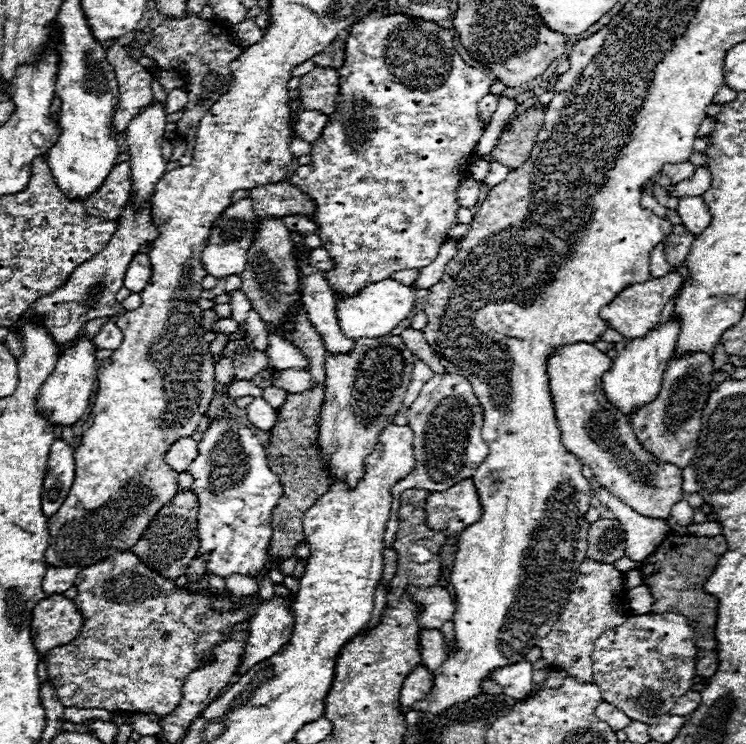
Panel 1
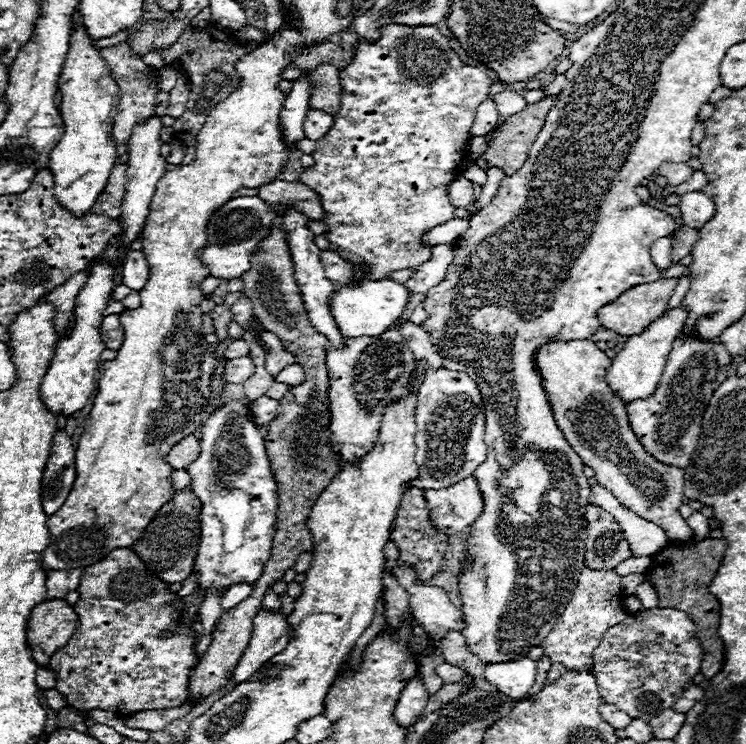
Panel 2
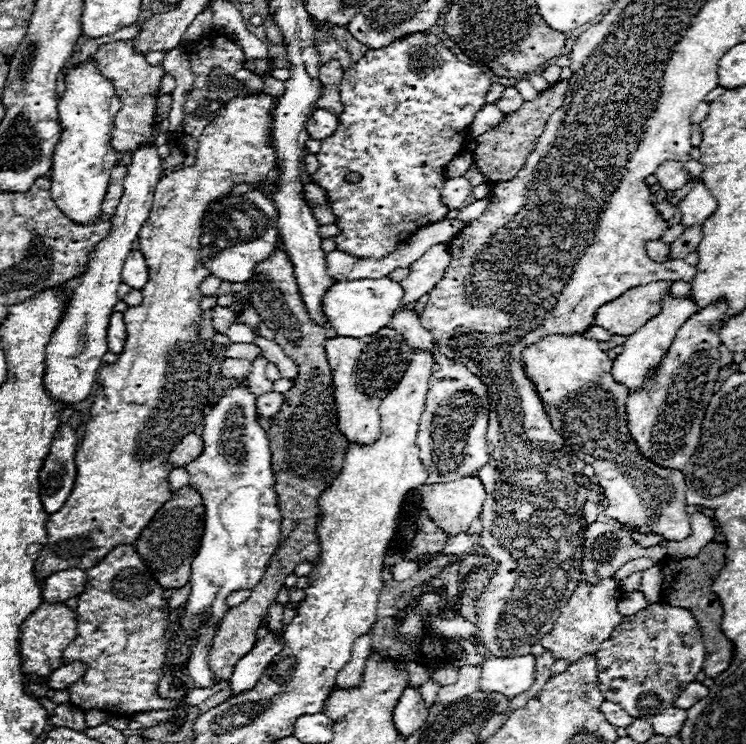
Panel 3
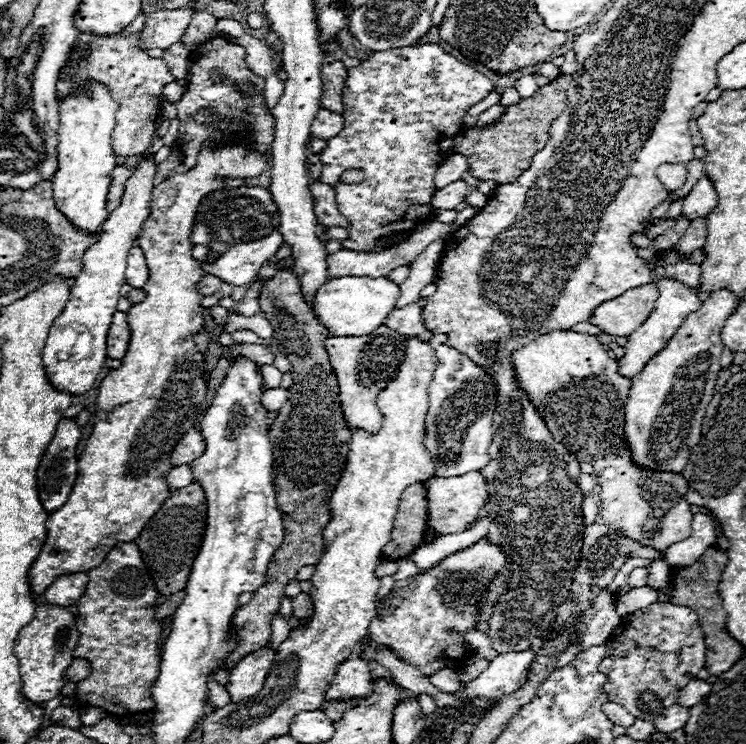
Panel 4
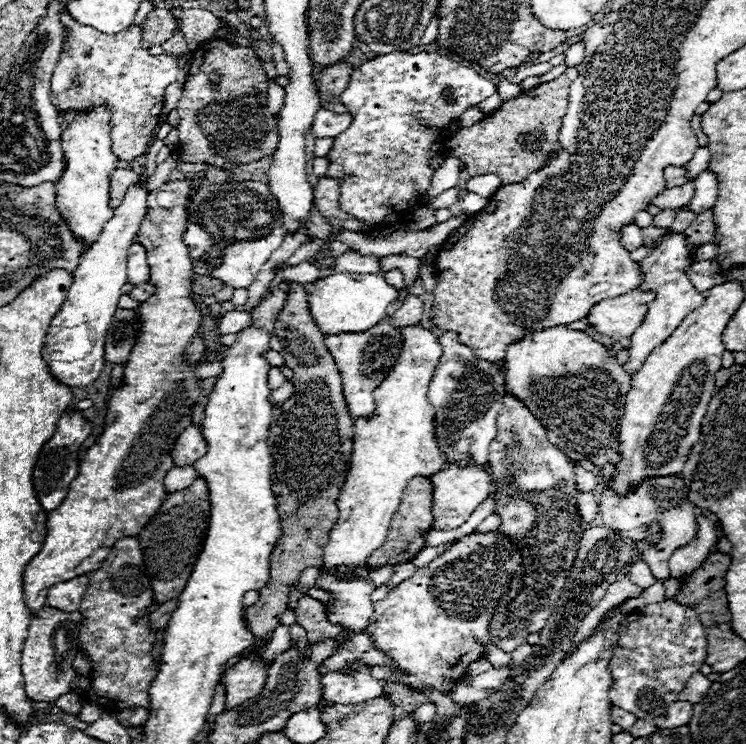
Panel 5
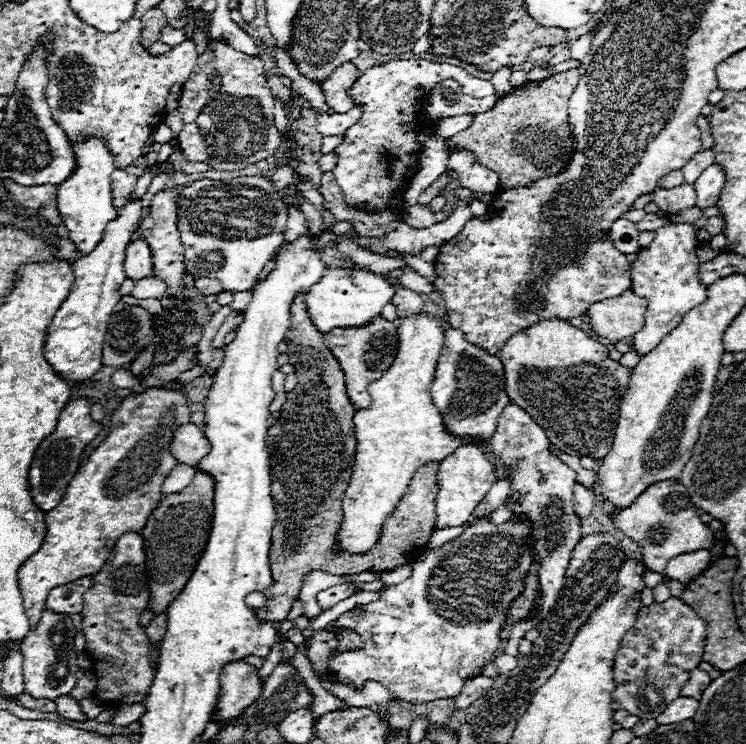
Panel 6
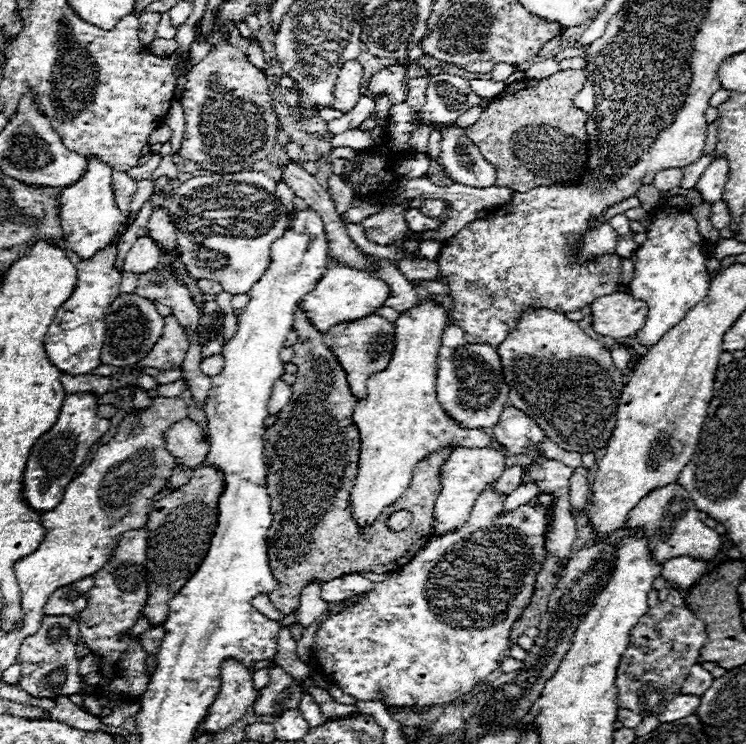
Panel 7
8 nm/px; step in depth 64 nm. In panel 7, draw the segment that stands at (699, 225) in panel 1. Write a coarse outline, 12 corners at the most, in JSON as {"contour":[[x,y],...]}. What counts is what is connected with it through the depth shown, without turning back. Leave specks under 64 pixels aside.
{"contour":[[722,156],[704,170],[696,186],[704,202],[718,202],[730,172]]}

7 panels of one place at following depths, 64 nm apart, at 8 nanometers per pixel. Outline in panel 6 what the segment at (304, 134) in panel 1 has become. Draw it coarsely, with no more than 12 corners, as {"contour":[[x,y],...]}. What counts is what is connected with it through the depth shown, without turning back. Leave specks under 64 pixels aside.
{"contour":[[362,106],[346,114],[320,114],[322,136],[336,136],[354,126],[362,116]]}

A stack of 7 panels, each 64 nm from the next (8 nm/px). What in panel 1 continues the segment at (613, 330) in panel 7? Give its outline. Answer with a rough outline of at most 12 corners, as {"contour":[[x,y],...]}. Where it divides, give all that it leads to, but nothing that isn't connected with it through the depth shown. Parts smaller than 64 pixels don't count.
{"contour":[[670,272],[630,284],[600,310],[626,338],[644,336],[678,292]]}

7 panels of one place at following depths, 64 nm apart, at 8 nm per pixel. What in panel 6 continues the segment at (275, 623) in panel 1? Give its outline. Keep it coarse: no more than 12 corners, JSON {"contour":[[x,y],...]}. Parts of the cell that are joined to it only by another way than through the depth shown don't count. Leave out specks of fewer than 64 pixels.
{"contour":[[258,668],[220,672],[216,722],[240,716],[262,692]]}

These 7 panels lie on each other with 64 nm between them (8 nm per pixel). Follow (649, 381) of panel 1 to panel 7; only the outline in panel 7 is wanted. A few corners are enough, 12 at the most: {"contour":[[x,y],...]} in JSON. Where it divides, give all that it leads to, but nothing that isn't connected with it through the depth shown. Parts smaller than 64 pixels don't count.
{"contour":[[660,206],[628,292],[654,346],[710,286],[690,208]]}

